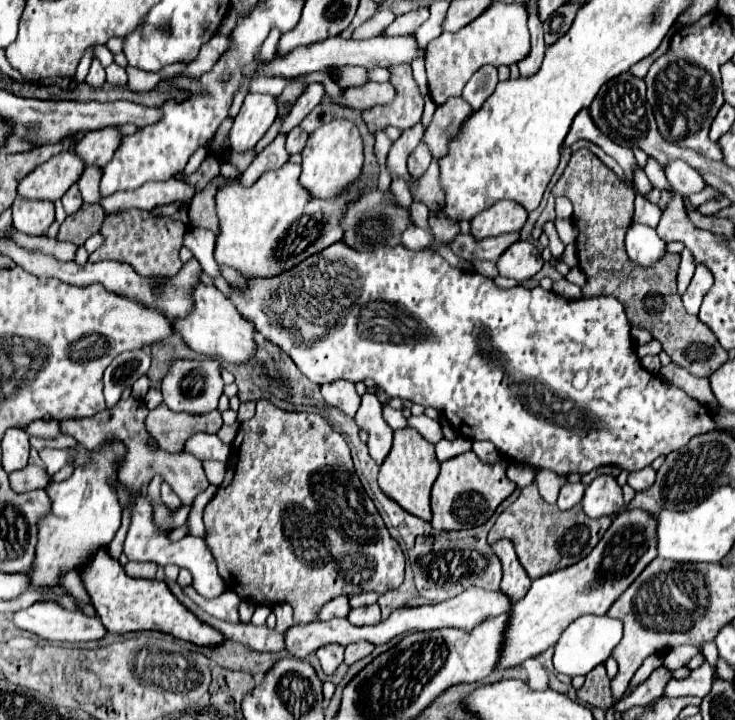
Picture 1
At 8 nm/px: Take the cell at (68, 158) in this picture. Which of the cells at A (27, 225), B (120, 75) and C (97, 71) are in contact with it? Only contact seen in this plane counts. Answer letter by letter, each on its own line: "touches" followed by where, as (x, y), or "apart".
A: touches (35, 200)
B: apart
C: apart

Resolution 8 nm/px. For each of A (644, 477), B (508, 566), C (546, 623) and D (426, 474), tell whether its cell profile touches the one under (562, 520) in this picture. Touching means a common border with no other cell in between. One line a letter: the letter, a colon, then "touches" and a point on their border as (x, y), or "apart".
A: apart
B: touches (516, 555)
C: touches (578, 560)
D: apart

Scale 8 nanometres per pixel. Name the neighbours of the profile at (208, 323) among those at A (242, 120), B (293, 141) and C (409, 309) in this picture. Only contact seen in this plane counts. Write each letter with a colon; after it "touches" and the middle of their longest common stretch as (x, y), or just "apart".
A: apart
B: apart
C: touches (241, 313)

